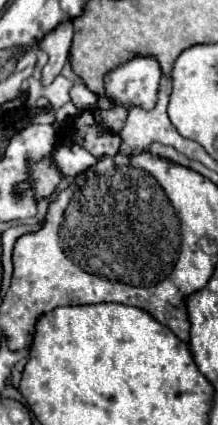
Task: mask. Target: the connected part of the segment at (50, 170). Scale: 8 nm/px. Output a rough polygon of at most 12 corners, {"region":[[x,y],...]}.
{"region":[[53,160],[33,166],[33,188],[37,200],[49,198],[59,182]]}

